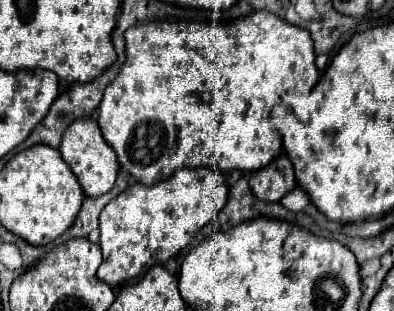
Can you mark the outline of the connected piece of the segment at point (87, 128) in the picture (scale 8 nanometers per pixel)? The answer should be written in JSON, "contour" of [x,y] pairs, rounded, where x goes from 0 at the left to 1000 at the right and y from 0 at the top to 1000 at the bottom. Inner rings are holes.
{"contour":[[[198,376],[188,383],[173,415],[162,421],[157,460],[152,460],[152,492],[162,505],[162,518],[178,531],[178,543],[188,550],[213,627],[223,633],[244,633],[244,627],[264,627],[284,608],[294,563],[299,563],[299,505],[294,486],[264,453],[249,395],[234,376]]]}

